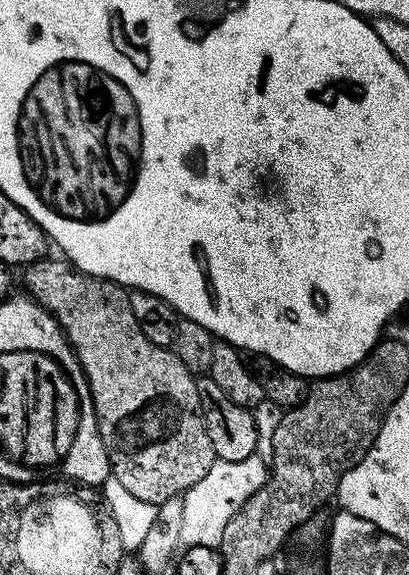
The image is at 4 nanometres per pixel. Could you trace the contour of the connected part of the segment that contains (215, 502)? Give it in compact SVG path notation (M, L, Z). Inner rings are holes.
M257 454L251 455L245 461L213 462L210 471L182 496L181 544L190 547L217 548L228 521L262 487L268 478L268 472L268 465Z

